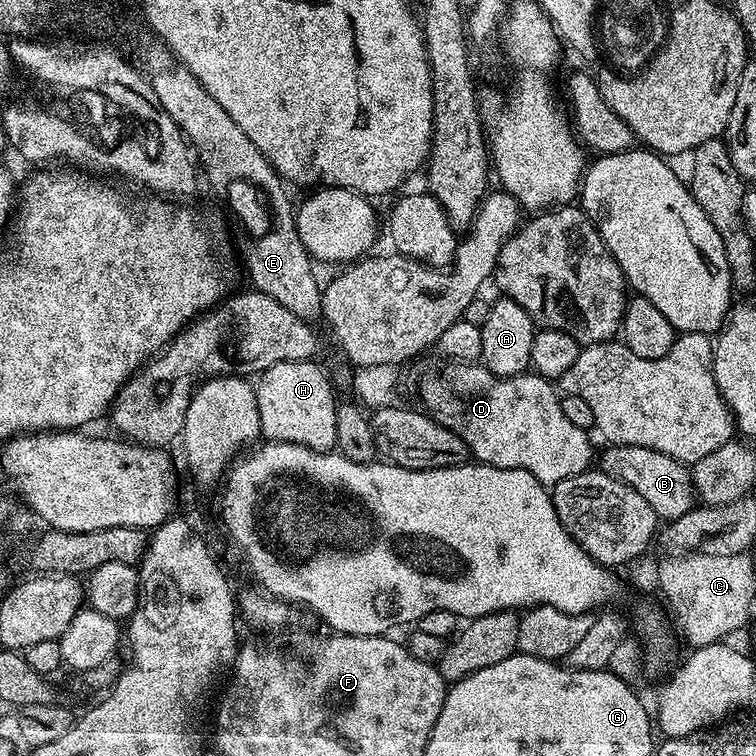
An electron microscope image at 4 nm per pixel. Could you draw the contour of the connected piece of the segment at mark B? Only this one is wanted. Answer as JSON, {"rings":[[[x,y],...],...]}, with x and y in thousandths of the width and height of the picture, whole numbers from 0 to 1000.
{"rings":[[[808,587],[800,594],[795,603],[794,599],[791,603],[792,623],[849,655],[865,675],[869,687],[878,690],[896,688],[919,668],[921,655],[914,620],[899,608],[886,606],[874,597],[860,595],[858,591]]]}

